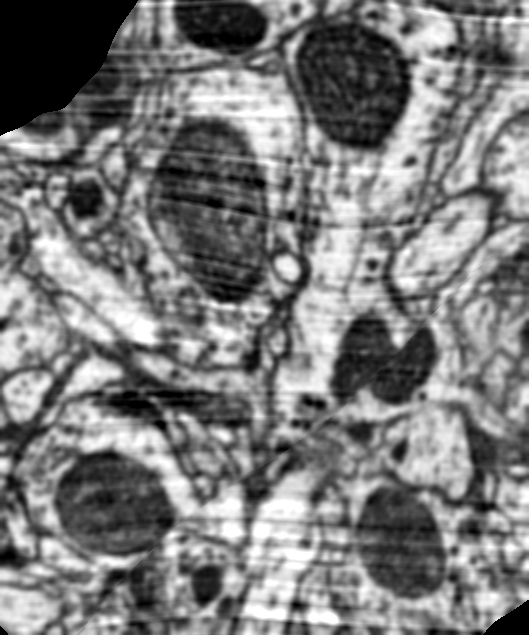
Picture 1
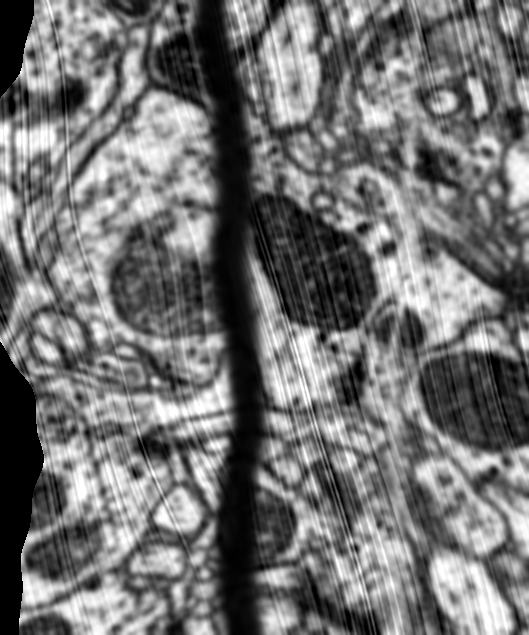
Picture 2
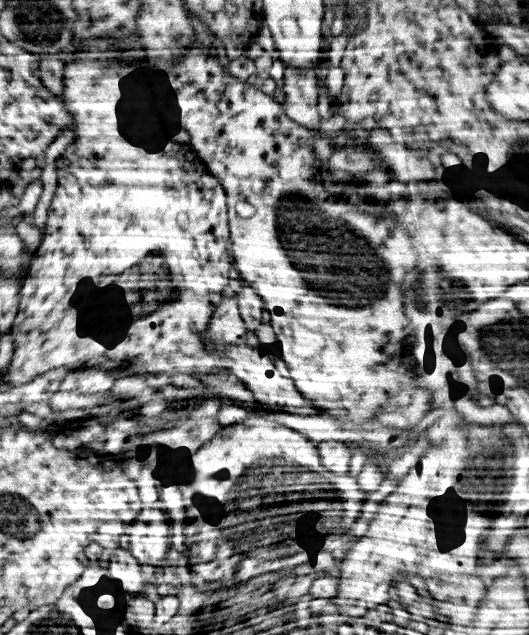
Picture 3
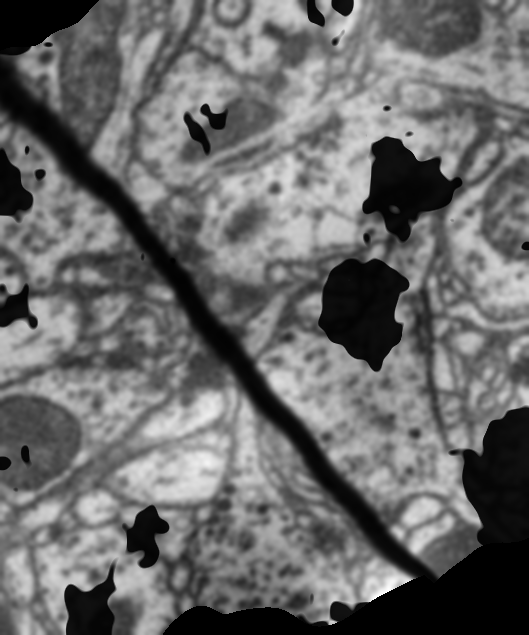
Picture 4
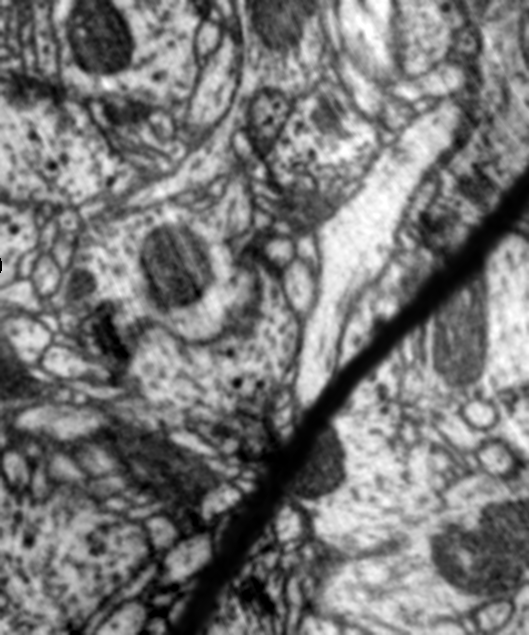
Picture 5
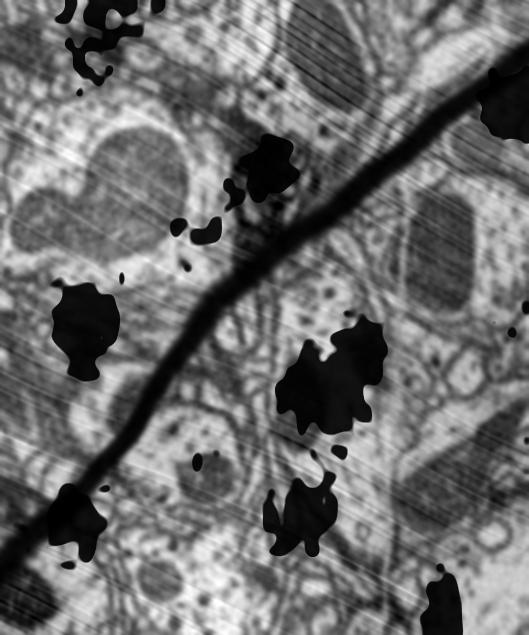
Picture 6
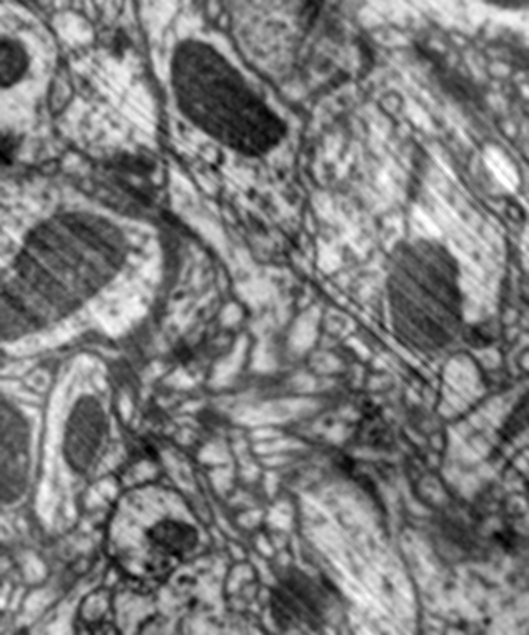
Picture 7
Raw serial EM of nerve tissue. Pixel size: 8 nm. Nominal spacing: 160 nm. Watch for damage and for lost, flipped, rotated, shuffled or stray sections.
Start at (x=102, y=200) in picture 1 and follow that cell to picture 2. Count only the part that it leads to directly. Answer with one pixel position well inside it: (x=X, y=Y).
(x=63, y=331)

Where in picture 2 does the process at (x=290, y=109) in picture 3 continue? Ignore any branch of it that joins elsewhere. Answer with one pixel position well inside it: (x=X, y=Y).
(x=301, y=146)

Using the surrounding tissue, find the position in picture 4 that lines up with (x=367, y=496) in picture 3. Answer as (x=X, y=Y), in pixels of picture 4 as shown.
(x=498, y=122)

